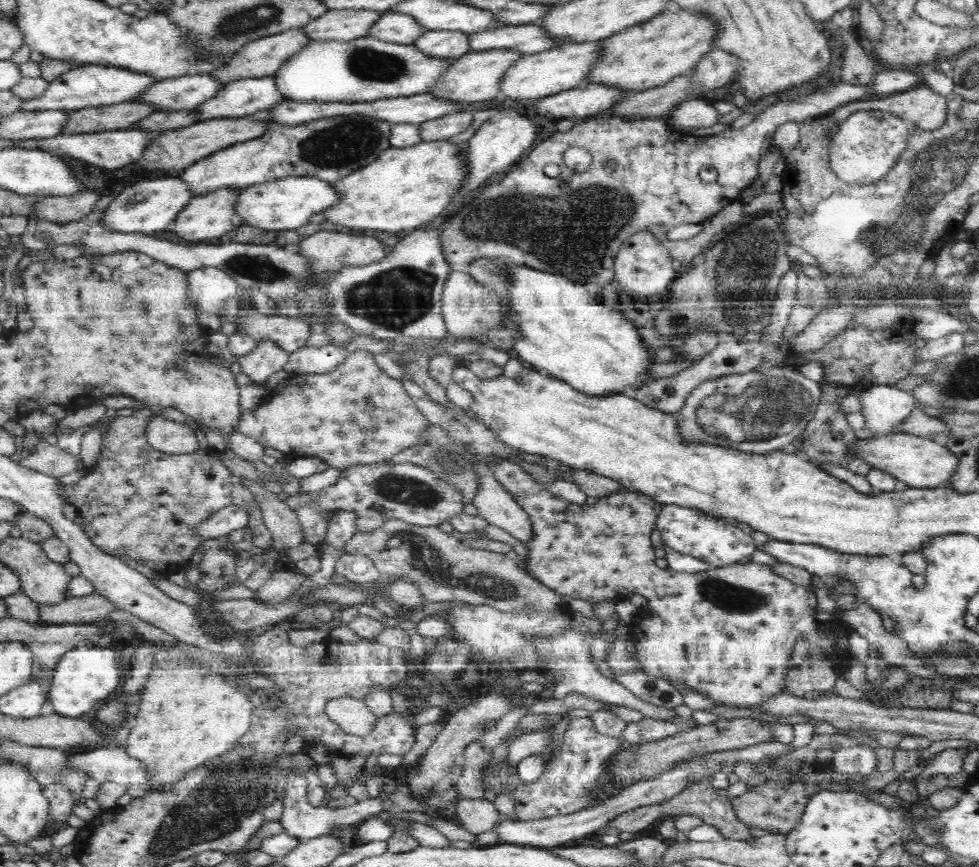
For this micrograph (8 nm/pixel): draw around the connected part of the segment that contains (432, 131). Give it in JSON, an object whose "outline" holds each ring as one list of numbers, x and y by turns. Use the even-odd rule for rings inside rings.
{"outline":[[454,111,452,114,423,122,419,125,419,137,424,142,447,140,468,130,471,122,471,111]]}

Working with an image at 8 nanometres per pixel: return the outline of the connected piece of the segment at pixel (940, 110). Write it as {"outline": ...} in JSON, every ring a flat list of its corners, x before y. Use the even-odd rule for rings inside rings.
{"outline":[[926,84,910,88,910,90,890,92,888,96,884,98,872,98,870,100,858,100,856,102,850,102,848,104,842,104,838,106,833,112,830,113,831,118,834,119,834,123,838,123,838,126,842,125,854,112,858,110,881,110,887,113,892,113,904,121,909,121,911,125,915,125,918,129,922,130,936,130,945,126,946,114,948,114,948,103,946,97,940,95]]}

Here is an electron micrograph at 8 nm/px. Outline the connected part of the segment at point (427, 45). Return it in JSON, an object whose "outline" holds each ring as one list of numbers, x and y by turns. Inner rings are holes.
{"outline":[[430,30,422,33,413,45,431,58,460,58,469,48,469,34,457,30]]}

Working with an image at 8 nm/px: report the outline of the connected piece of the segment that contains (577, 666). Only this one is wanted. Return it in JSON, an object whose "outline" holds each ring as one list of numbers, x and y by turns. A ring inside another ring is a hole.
{"outline":[[564,630,552,638,537,638,532,636,528,644,536,649,540,666,536,669,543,671,547,676,554,678,550,695,555,698,564,698,570,692,578,692,584,696,613,705,625,706,640,711,644,717,656,720,676,720,676,711,653,704,648,704,632,694,622,684,610,679,598,671,596,664,590,660,590,638,579,630]]}

